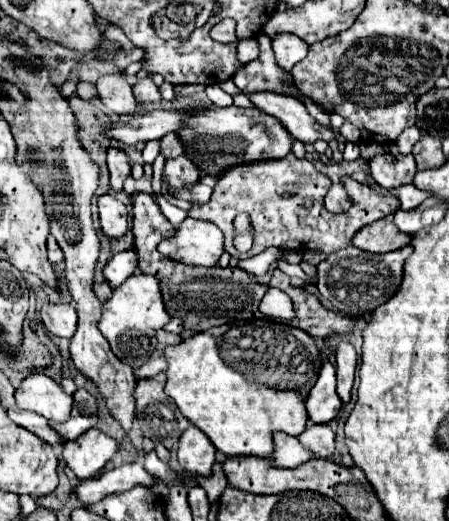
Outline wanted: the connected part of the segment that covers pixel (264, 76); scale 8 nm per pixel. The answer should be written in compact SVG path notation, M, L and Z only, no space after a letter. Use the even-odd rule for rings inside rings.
M258 35L256 37L260 48L258 59L254 59L252 63L244 65L240 71L236 71L236 75L232 75L232 81L236 83L236 87L240 87L242 91L276 91L276 93L288 93L288 95L296 95L296 91L288 89L288 85L284 87L282 81L290 81L292 77L290 73L282 71L278 65L271 45L271 39L268 35Z

